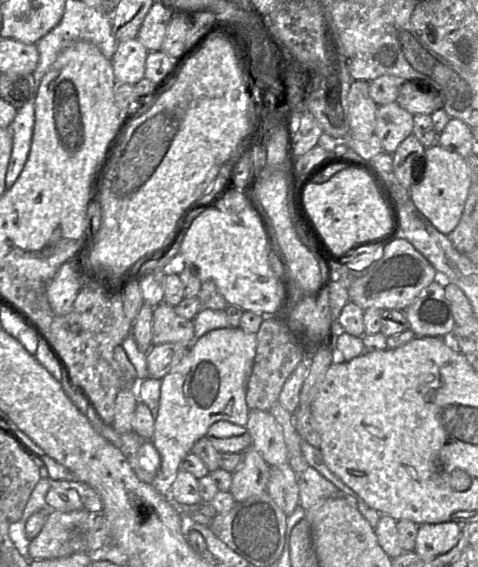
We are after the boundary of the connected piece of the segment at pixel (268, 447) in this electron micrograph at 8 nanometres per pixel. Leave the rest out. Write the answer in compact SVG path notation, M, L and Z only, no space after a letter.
M249 410L245 427L252 438L252 446L270 467L288 463L288 450L283 433L268 411Z

